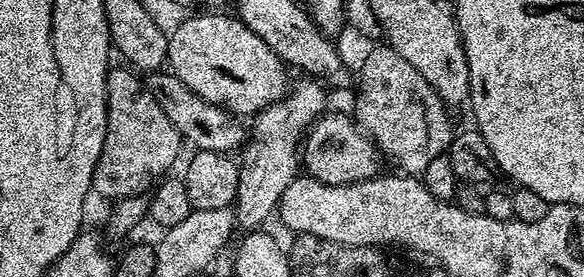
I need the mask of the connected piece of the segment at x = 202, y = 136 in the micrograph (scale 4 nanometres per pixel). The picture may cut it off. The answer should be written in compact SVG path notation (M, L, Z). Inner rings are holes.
M153 70L144 79L146 89L152 93L152 97L164 110L172 125L179 134L190 144L194 143L197 150L212 150L216 153L230 153L237 150L245 140L245 130L234 121L235 118L218 105L210 104L200 99L191 89L179 79L172 71Z

